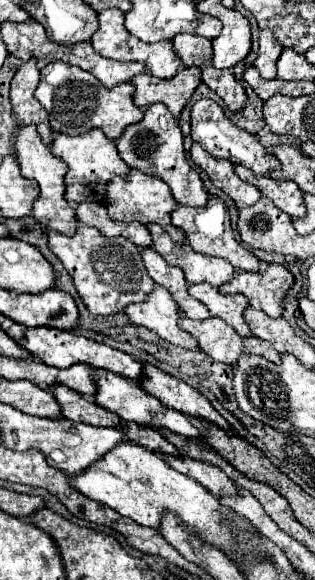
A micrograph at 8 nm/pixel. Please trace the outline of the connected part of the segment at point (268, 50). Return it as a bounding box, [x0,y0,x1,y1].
[255,30,283,80]

